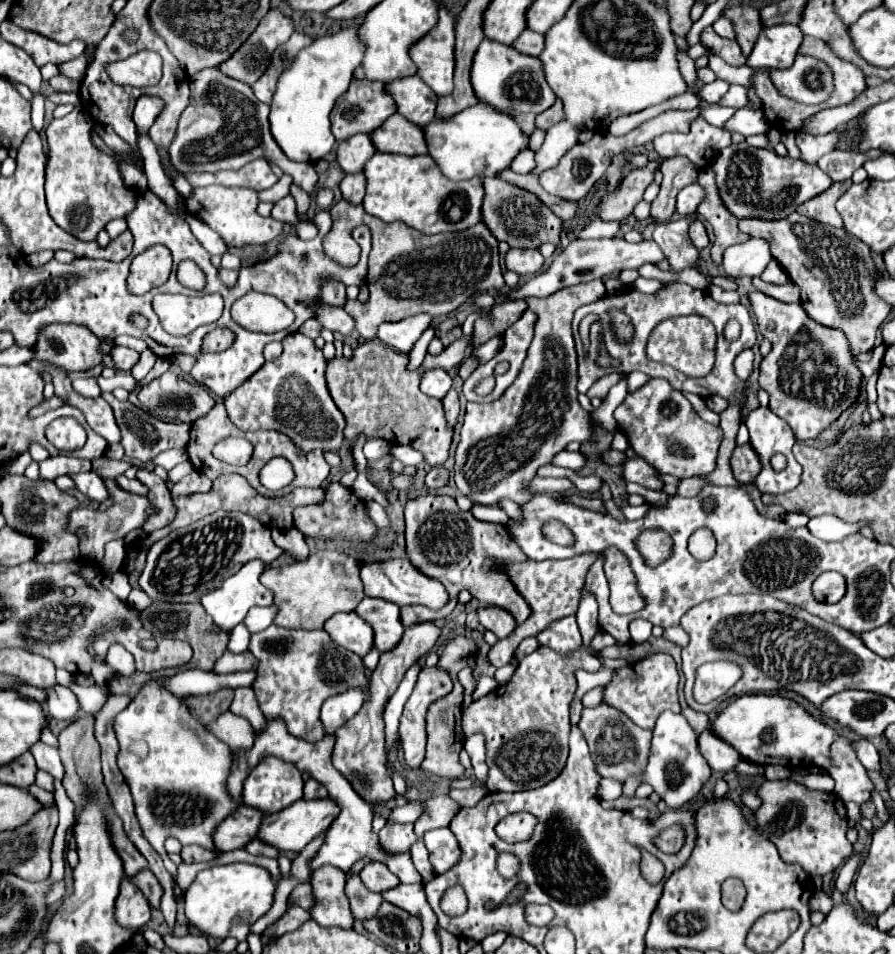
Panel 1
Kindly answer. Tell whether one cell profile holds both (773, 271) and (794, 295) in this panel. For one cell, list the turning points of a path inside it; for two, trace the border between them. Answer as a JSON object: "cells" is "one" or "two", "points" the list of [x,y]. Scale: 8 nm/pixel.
{"cells":"two","points":[[761,277],[762,280],[765,280],[766,282],[769,282],[773,285],[781,286],[791,284]]}

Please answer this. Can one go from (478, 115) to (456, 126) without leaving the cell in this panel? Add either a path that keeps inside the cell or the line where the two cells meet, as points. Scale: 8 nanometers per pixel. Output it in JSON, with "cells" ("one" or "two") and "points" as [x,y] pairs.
{"cells":"one","points":[[467,129]]}

